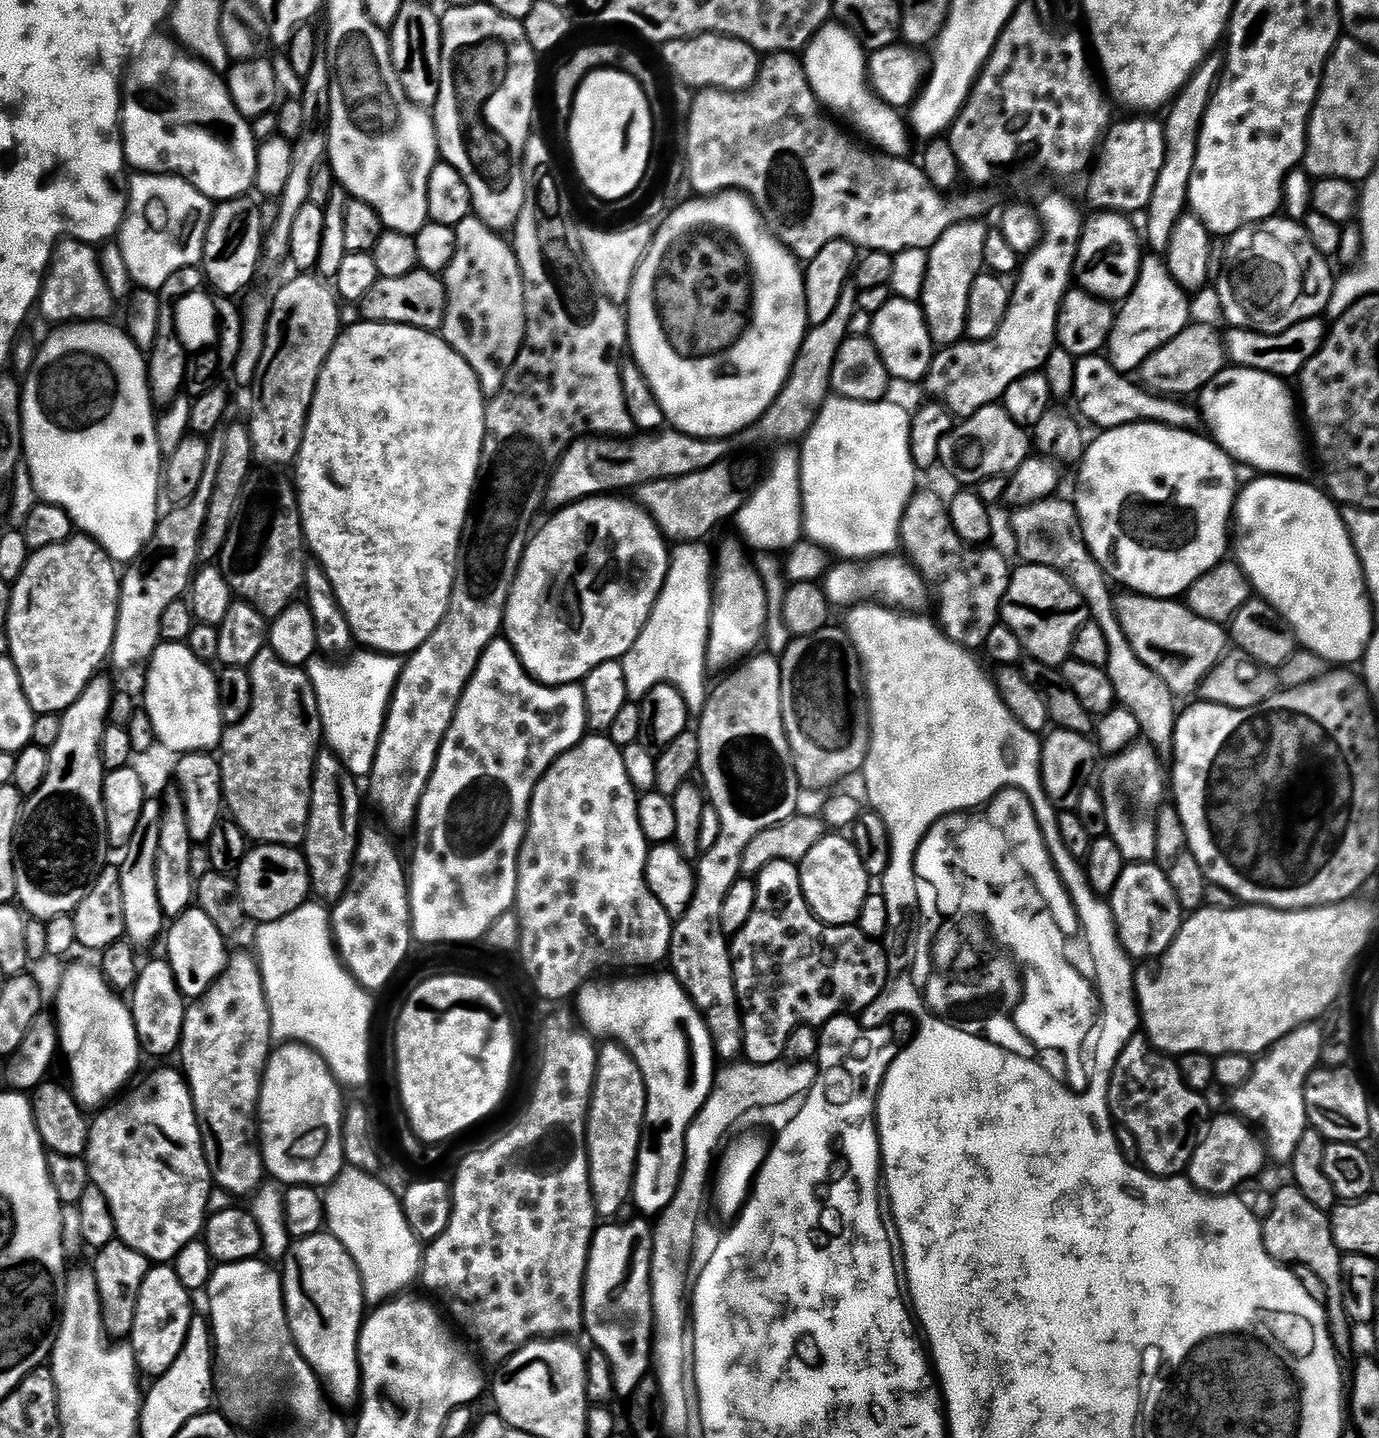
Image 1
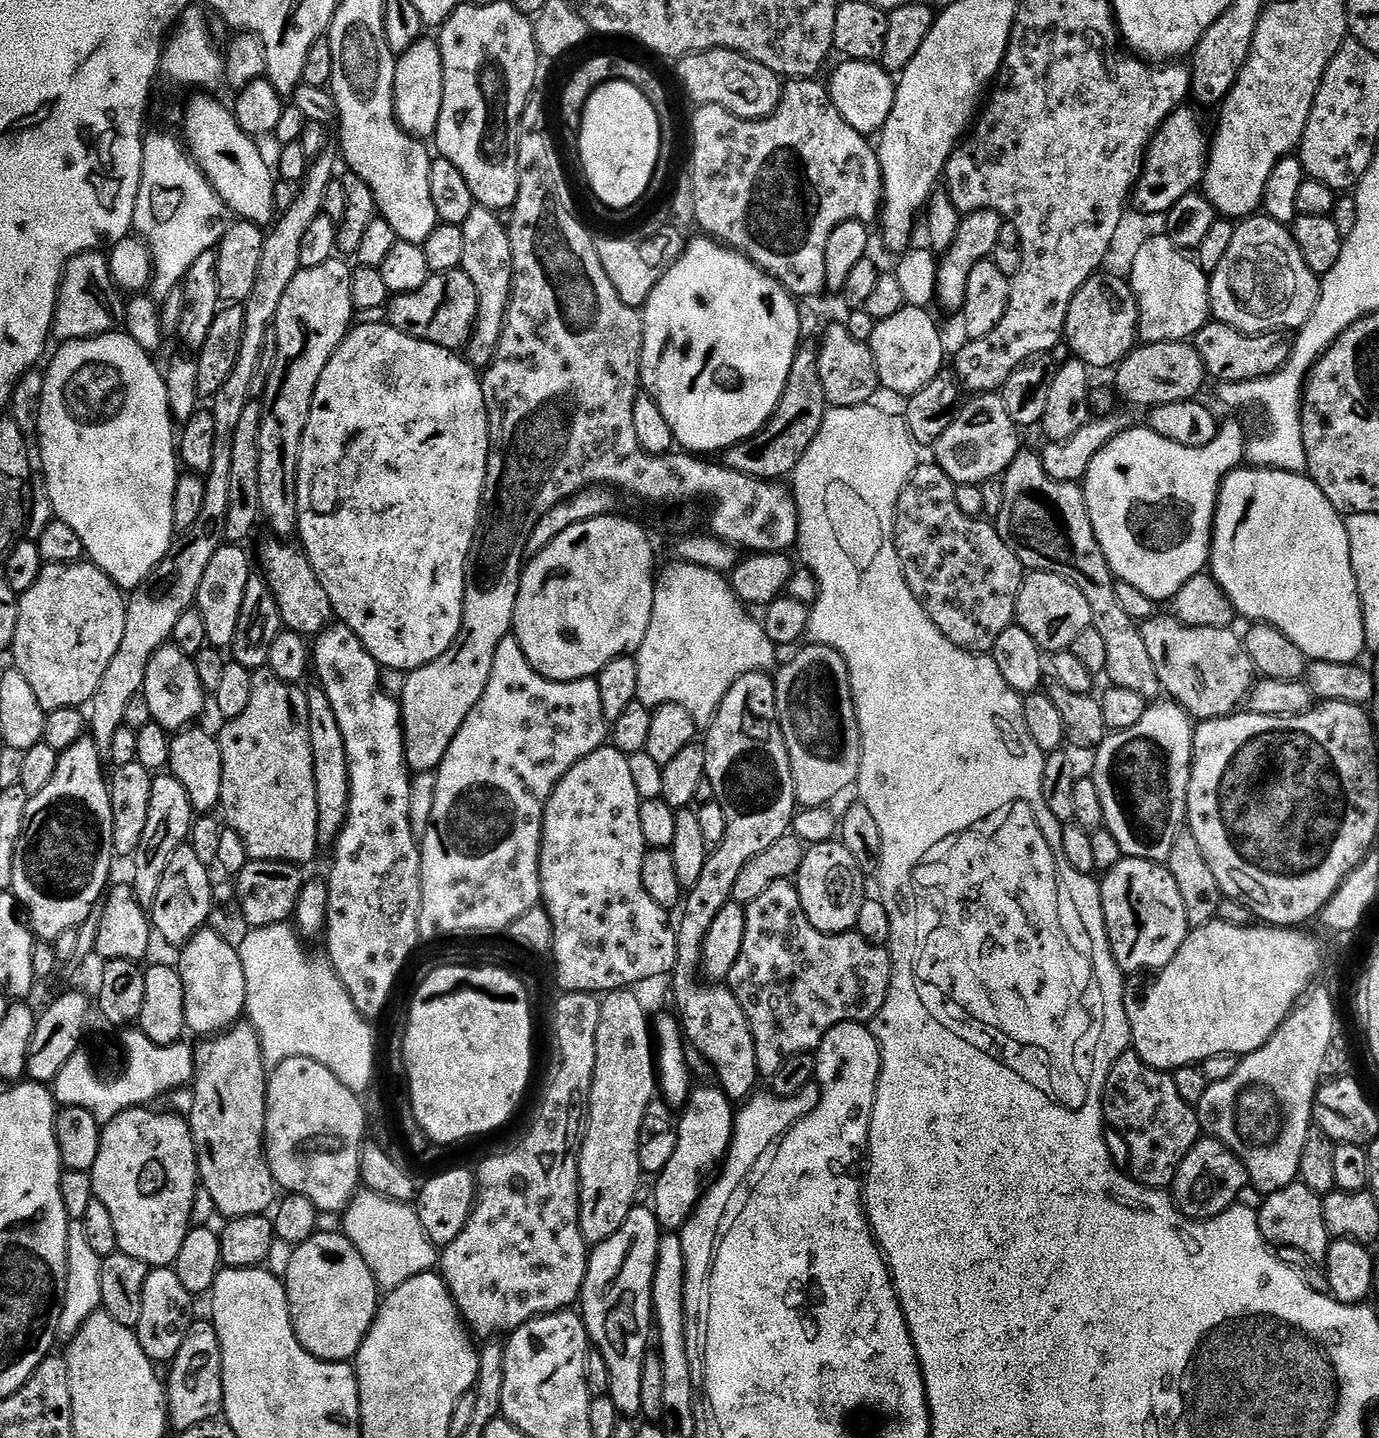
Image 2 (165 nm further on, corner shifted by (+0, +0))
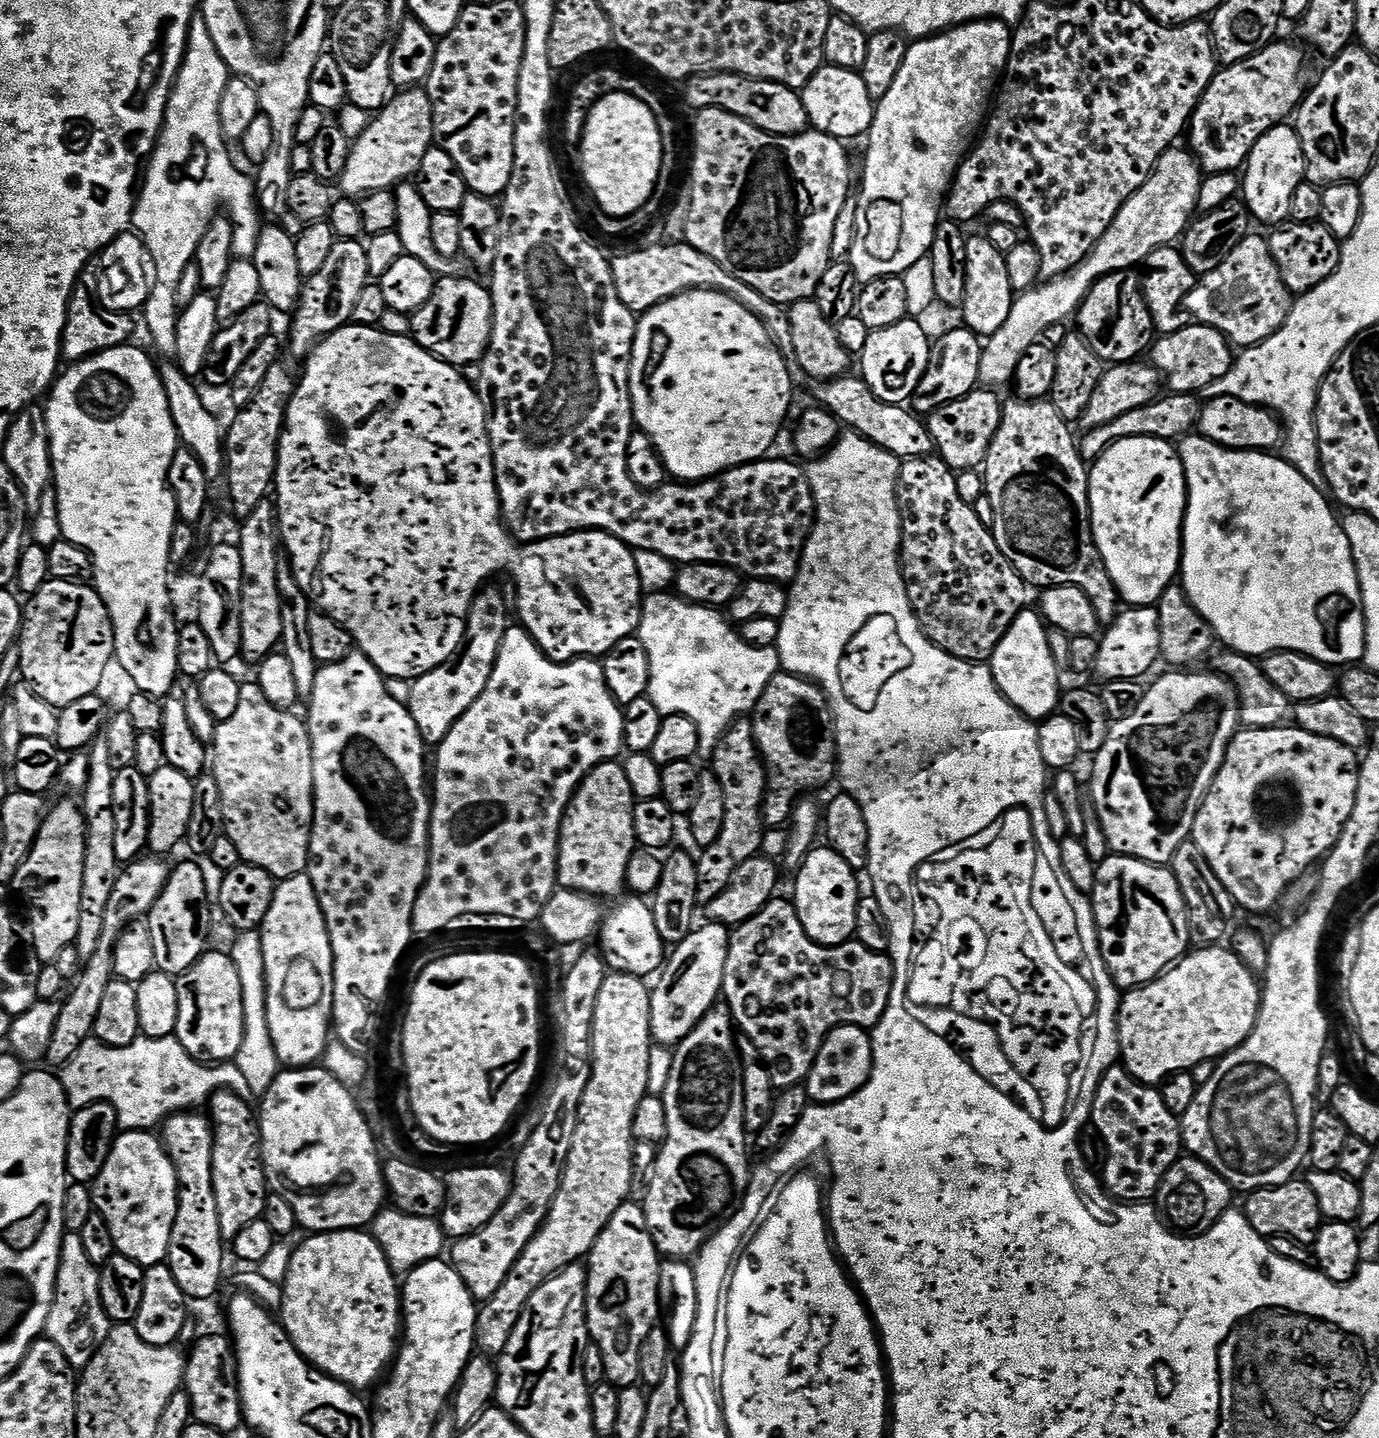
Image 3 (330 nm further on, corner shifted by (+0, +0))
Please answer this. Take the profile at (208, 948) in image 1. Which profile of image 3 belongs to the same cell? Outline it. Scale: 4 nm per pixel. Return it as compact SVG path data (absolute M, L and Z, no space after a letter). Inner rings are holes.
M205 951L190 970L175 977L178 990L178 1022L174 1033L177 1040L196 1061L206 1065L235 1061L244 1041L244 1011L242 1010L242 982L238 979L238 966L234 966L231 956Z

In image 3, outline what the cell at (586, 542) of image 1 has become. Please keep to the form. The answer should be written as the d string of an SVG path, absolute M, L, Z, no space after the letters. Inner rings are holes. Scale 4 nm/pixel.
M590 531L590 532L571 532L570 534L566 534L565 536L555 536L554 538L550 538L549 540L537 540L534 544L529 544L527 547L523 549L522 555L520 557L519 564L516 565L514 569L514 575L516 575L516 604L514 600L514 608L520 611L520 620L519 623L522 625L524 631L529 632L532 636L533 642L537 644L540 649L546 653L551 660L559 660L561 662L567 662L570 660L578 660L581 658L603 658L606 653L609 652L614 646L618 646L618 642L622 642L622 638L626 638L627 636L633 635L639 629L640 626L640 606L642 603L642 593L640 591L640 583L638 582L638 566L636 565L636 552L633 549L630 549L622 543L618 538L614 538L610 534L606 534L605 532L598 531ZM604 628L613 628L612 636L604 636Z

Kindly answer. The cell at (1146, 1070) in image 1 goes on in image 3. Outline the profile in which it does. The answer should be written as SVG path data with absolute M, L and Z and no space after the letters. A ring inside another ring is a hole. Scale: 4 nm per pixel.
M1114 1066L1100 1079L1090 1124L1093 1129L1096 1127L1097 1134L1108 1147L1102 1171L1104 1189L1121 1202L1151 1201L1159 1193L1164 1175L1180 1159L1184 1148L1181 1117L1166 1106L1161 1089L1135 1080L1123 1066Z

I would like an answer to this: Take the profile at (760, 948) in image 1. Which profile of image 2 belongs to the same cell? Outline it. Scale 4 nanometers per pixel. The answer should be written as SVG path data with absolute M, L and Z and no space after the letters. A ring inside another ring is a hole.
M779 880L769 886L758 898L754 898L754 902L750 902L746 906L746 932L742 938L742 952L738 954L738 962L734 962L734 970L730 970L726 987L734 994L734 998L738 998L738 1006L742 1006L742 1010L750 1022L750 1030L754 1034L754 1046L758 1054L760 1075L764 1078L771 1078L790 1058L815 1053L824 1035L834 1026L849 1022L870 1022L873 1020L886 1002L891 981L892 953L887 947L871 945L870 942L864 941L855 930L835 934L819 932L810 922L810 918L806 918L806 914L802 910L802 902L795 883L792 880Z

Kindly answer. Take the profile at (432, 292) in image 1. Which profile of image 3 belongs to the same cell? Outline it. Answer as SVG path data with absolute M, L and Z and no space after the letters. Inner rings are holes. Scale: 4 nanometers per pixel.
M463 275L446 276L436 281L430 302L411 313L412 332L416 343L447 364L479 365L492 337L492 293L476 280L463 280Z

